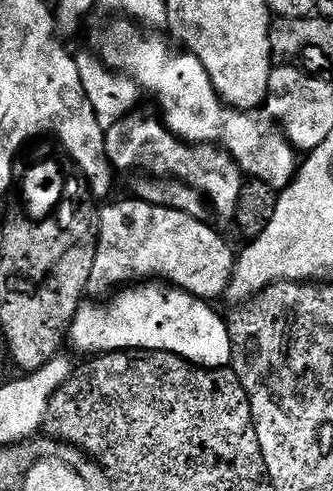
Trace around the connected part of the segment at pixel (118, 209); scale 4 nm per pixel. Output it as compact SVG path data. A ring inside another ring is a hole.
M137 199L103 204L86 293L98 297L101 293L109 294L115 287L161 279L204 301L221 298L234 277L236 249L204 222L202 217Z

